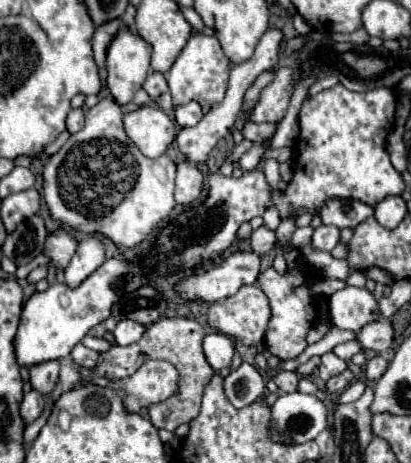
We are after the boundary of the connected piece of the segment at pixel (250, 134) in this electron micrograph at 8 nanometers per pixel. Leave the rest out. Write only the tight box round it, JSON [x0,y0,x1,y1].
[243,119,277,141]

